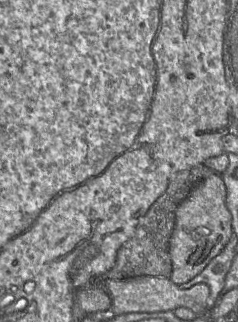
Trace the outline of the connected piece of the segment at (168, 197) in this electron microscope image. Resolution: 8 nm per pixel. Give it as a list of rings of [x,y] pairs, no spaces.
[[[197,165],[189,170],[176,173],[171,178],[166,191],[153,203],[140,221],[133,237],[119,249],[114,267],[101,275],[99,279],[104,277],[107,285],[107,280],[140,276],[170,277],[172,273],[170,240],[175,228],[177,209],[194,187],[212,173],[215,172],[205,165]]]

